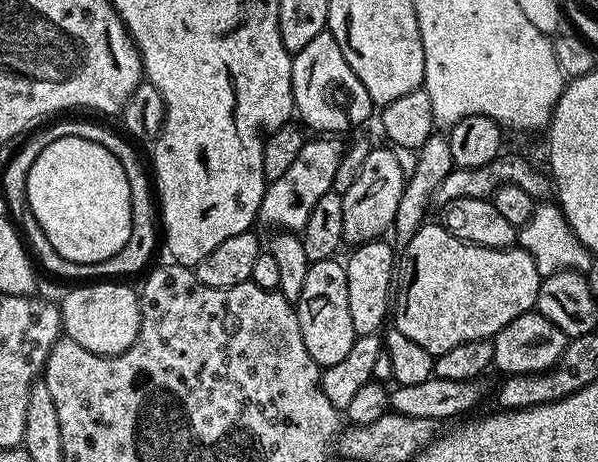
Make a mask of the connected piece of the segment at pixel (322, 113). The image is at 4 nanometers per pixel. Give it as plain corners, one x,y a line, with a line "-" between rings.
328,29
293,55
293,105
299,119
301,115
302,121
317,133
349,131
367,122
372,111
374,114
375,104
363,89
363,81
355,77
347,57
343,57
343,49
339,49
339,41

